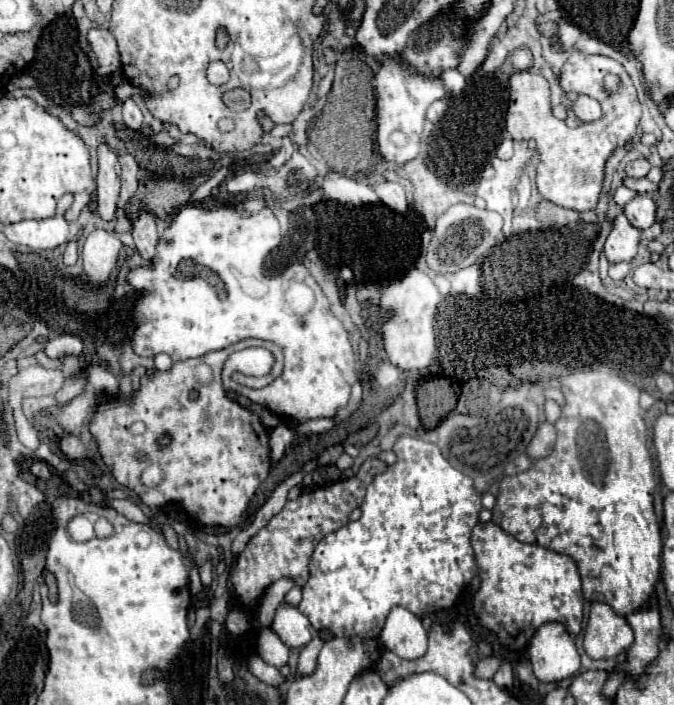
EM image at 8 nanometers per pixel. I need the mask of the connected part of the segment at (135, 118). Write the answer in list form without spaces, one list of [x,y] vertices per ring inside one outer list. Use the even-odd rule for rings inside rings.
[[[128,98],[124,102],[124,124],[132,130],[140,130],[140,126],[142,126],[142,110],[138,108],[138,104],[132,98]]]

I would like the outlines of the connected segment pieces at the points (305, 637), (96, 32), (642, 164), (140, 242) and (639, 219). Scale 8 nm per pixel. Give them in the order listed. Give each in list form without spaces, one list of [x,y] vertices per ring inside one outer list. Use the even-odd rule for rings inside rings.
[[[280,602],[280,606],[276,608],[270,630],[278,634],[288,648],[306,646],[314,634],[310,620],[298,610],[298,606],[292,606],[288,602]]]
[[[92,29],[87,35],[90,48],[98,61],[99,76],[108,76],[121,67],[118,46],[112,33],[107,29]]]
[[[642,156],[626,164],[626,174],[628,174],[628,176],[634,176],[634,178],[646,176],[648,170],[650,170],[650,162],[648,162],[646,158],[642,158]]]
[[[138,210],[138,220],[134,222],[134,244],[140,256],[148,262],[156,254],[156,242],[158,242],[158,228],[156,228],[156,214],[148,210]]]
[[[638,194],[624,206],[624,214],[636,228],[646,230],[656,222],[656,204],[646,194]]]

